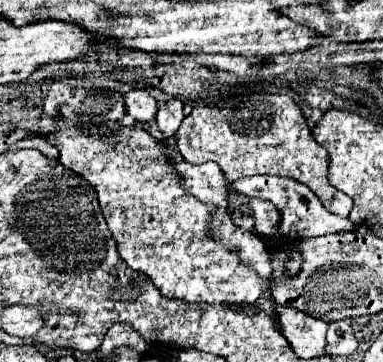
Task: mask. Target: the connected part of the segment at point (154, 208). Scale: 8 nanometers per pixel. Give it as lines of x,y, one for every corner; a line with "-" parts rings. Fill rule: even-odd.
61,109
61,119
57,125
59,129
49,135
49,141
57,145
61,163
85,177
97,191
101,211
113,239
117,241
117,251
131,269
145,273
165,297
175,297
189,303
203,301
225,305
251,305
259,299
263,291
263,281
257,277
257,273
253,273
253,269
241,265
231,249
225,249
213,243
213,239
209,239
207,231
211,221
211,209
181,189
177,175
167,165
169,155
161,151
159,141
155,141
139,123
129,127
113,127
113,131
117,133
117,143
105,143
93,137
89,133
89,127
77,123
77,117
73,117
71,109

